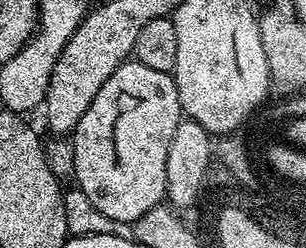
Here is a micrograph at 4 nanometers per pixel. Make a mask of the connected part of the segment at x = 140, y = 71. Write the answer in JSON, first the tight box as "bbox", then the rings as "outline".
{"bbox":[72,59,183,222],"outline":[[[137,59],[125,61],[121,67],[96,91],[92,107],[84,111],[84,119],[74,128],[72,144],[75,151],[75,165],[72,174],[77,188],[82,189],[89,202],[110,219],[136,222],[140,215],[148,215],[152,207],[163,204],[166,195],[166,164],[168,143],[176,135],[178,122],[183,120],[182,104],[171,74],[152,71]]]}

